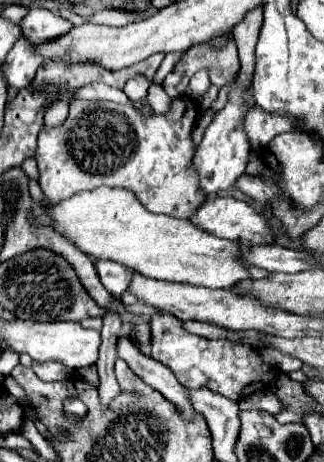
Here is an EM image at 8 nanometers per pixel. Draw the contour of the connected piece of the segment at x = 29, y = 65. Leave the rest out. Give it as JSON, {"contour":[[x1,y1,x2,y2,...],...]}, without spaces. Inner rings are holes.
{"contour":[[21,37,13,49,9,51,5,63,3,63,3,73,9,81,9,87,23,89,31,79,35,77,35,71,41,67,43,55,35,51,35,45,29,43,27,37]]}

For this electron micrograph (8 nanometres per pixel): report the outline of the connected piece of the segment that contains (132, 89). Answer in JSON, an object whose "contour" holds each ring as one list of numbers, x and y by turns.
{"contour":[[135,77,135,79,129,79,127,85,125,85,125,93,131,101,141,101,147,97,147,89,149,89,149,81,145,77]]}

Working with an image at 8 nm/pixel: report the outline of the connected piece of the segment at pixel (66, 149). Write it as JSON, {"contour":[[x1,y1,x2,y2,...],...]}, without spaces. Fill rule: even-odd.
{"contour":[[177,97,167,115,143,117,131,103,73,101,69,117,61,127,45,127,39,133,37,165,39,185,51,203,61,203,71,195,101,185,131,189,145,209,179,219,189,219,191,211,203,203,195,171,191,171,193,143,191,131,197,121,195,103]]}

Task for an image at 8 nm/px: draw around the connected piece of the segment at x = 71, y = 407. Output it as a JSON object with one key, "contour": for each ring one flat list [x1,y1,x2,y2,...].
{"contour":[[67,399,65,403,63,403,63,407,65,407,65,411,69,411,69,413,75,413,75,415,79,415,79,417,85,417,87,415,87,405,83,403,83,401,79,401,79,399]]}

